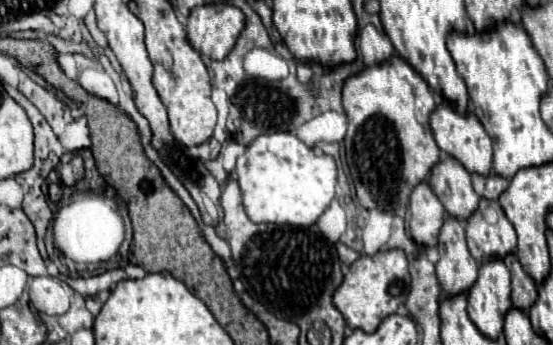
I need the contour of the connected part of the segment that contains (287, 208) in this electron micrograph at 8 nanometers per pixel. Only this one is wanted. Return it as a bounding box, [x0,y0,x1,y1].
[235,132,337,226]

